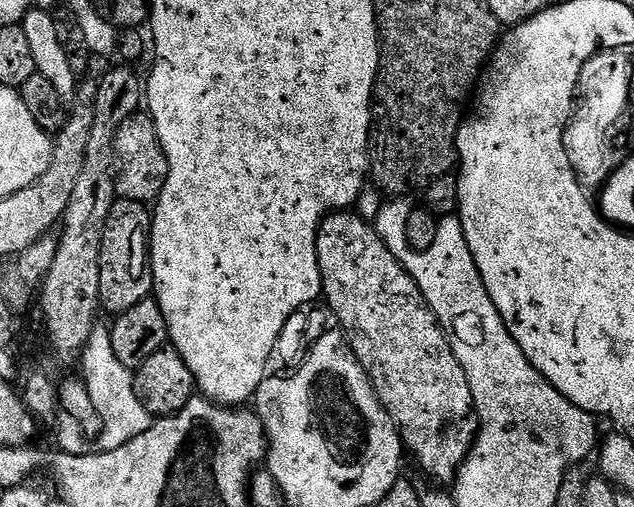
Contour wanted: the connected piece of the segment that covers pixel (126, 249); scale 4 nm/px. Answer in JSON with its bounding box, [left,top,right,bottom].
[100,198,154,314]

